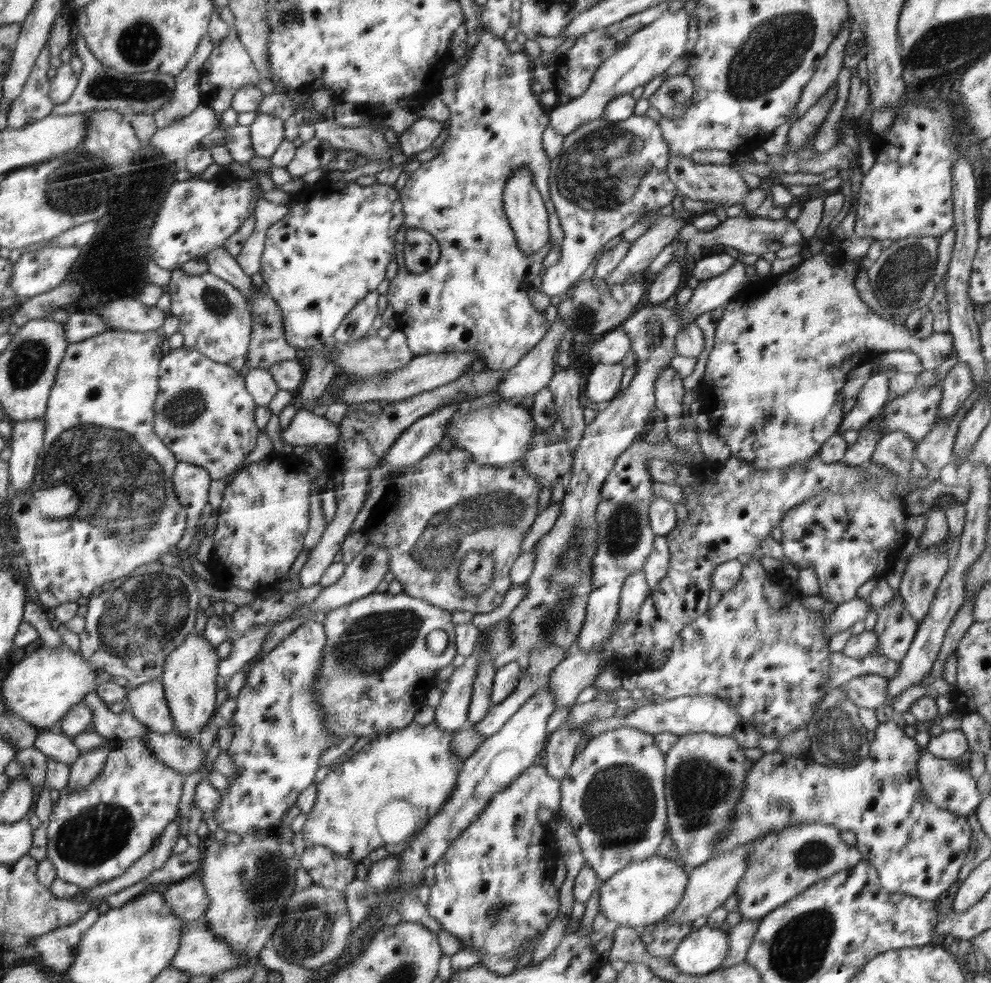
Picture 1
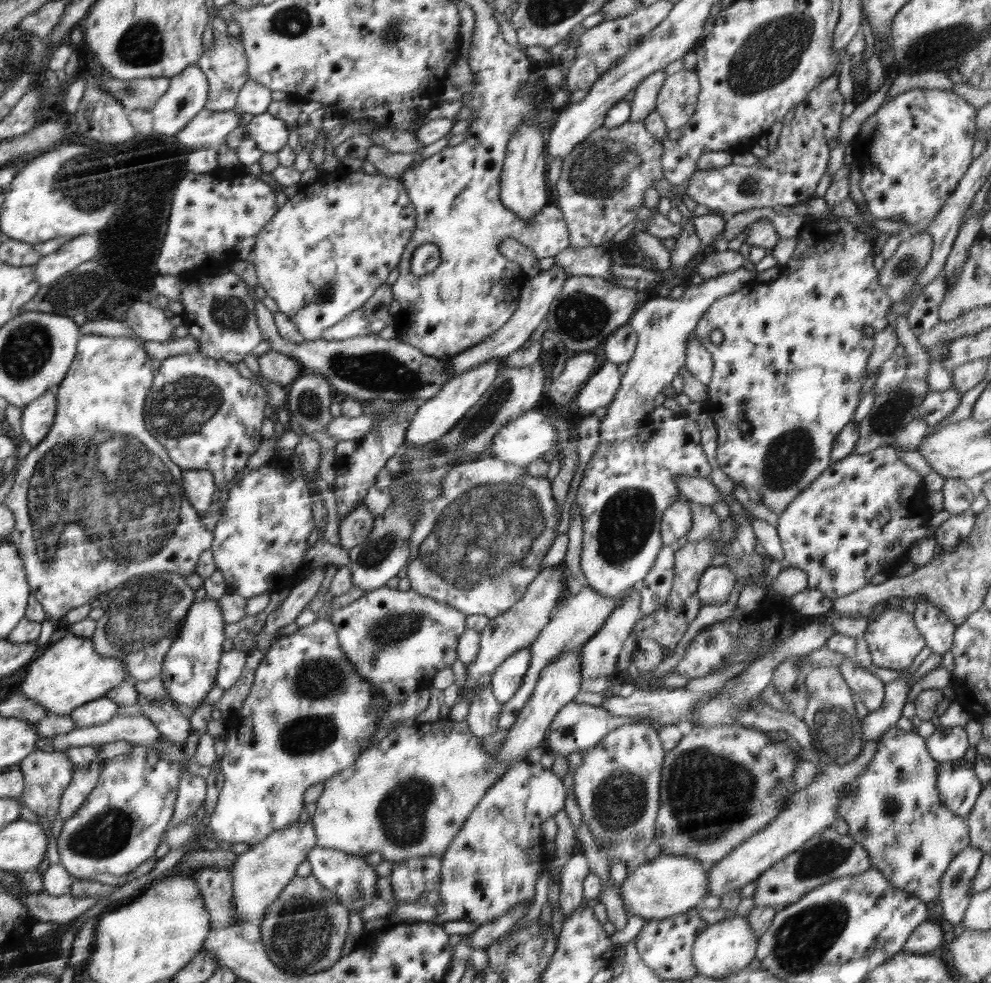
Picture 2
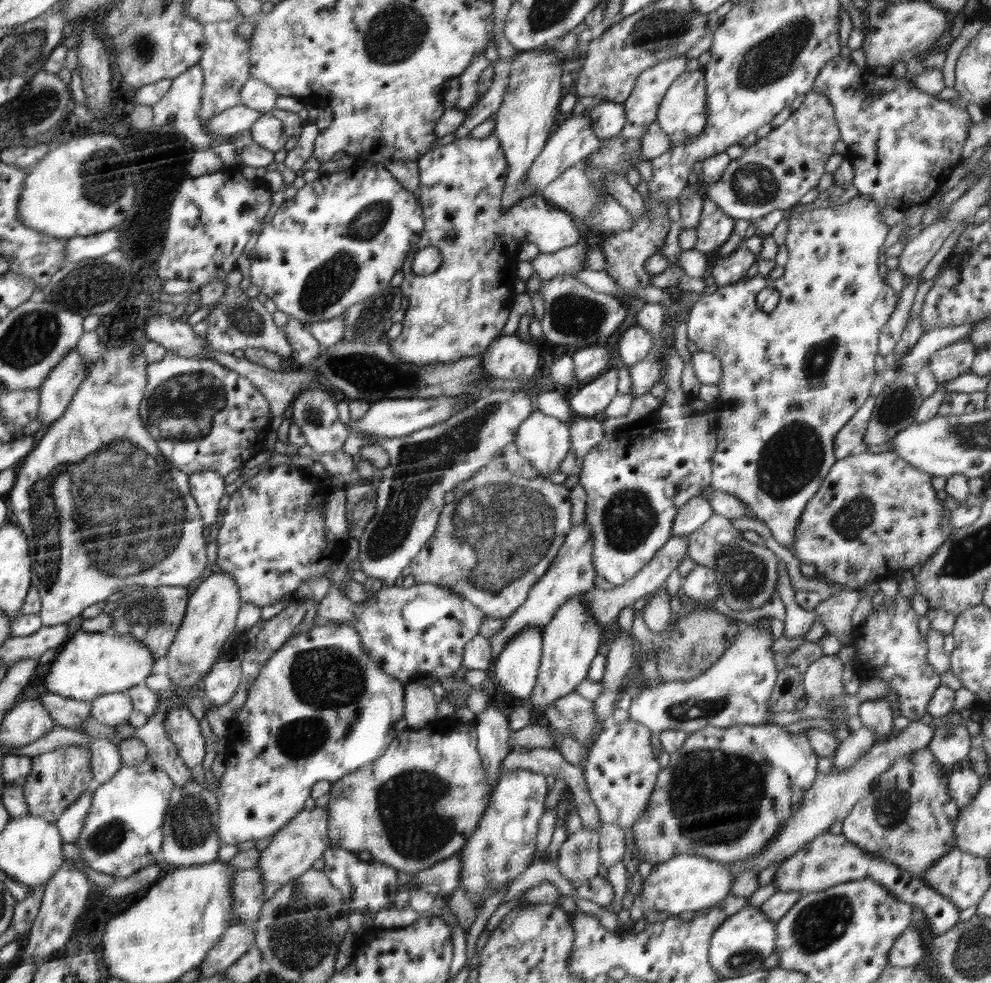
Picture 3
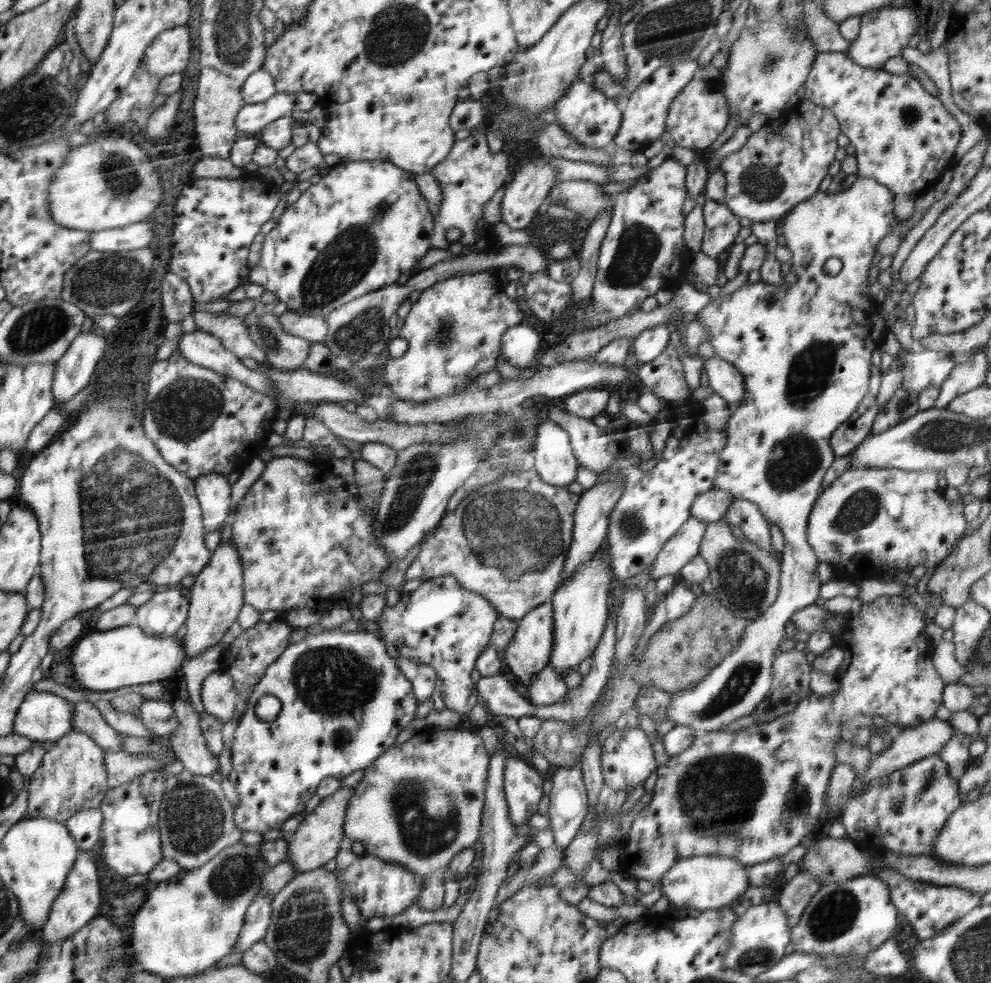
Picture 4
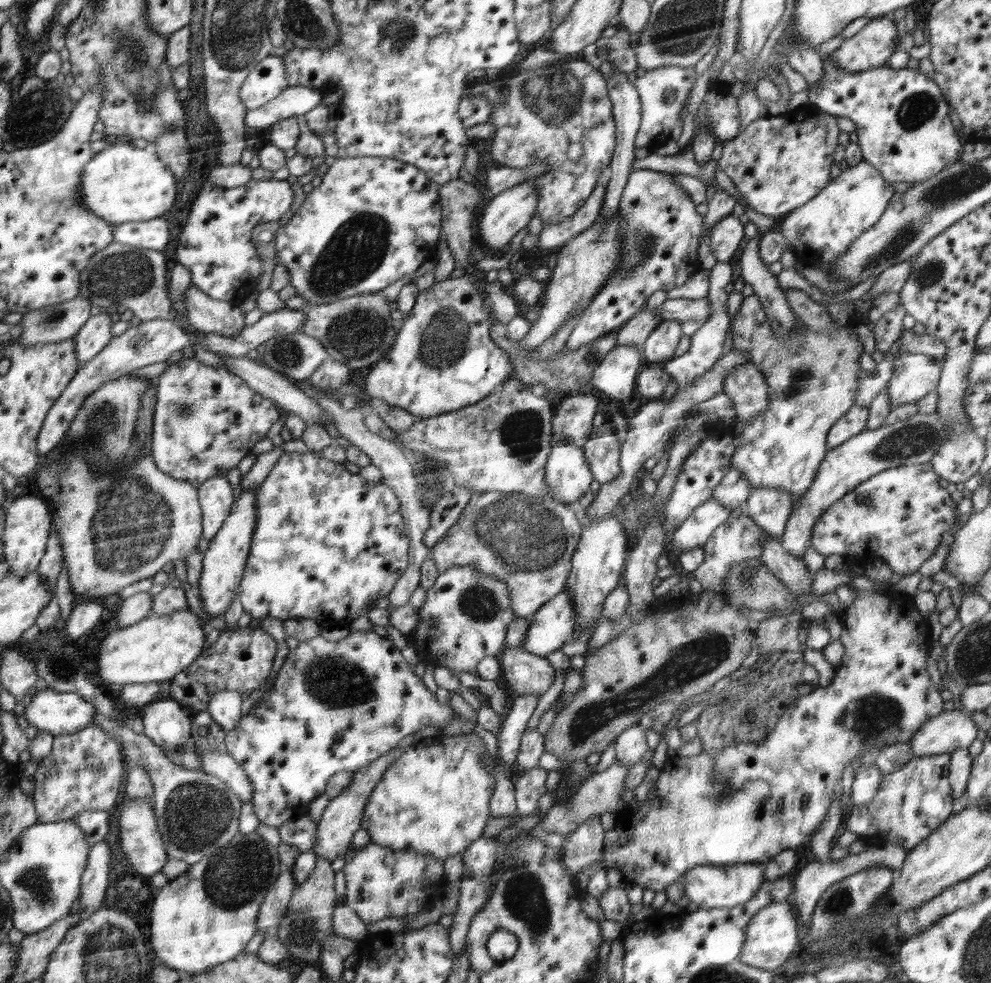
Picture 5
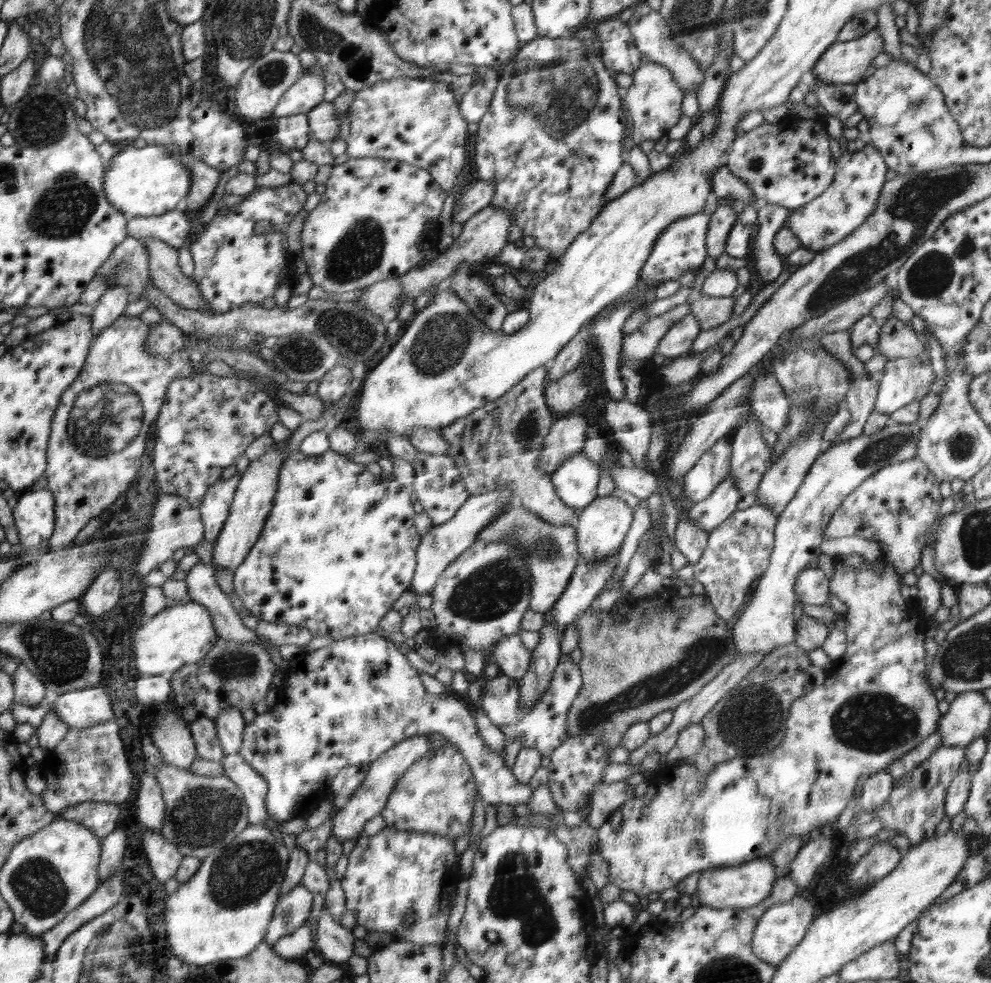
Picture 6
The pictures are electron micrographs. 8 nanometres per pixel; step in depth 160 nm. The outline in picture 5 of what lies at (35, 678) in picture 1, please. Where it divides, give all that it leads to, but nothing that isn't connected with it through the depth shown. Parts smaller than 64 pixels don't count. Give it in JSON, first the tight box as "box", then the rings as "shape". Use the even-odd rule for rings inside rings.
{"box":[97,610,208,684],"shape":[[[190,610],[156,614],[106,634],[97,654],[98,674],[108,684],[157,682],[176,677],[204,652],[208,628]]]}

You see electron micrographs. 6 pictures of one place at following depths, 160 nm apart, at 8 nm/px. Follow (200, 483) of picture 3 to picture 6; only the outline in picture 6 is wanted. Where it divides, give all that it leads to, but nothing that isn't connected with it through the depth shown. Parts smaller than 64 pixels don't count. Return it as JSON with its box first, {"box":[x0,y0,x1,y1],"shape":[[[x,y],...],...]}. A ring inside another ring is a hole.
{"box":[200,474,241,542],"shape":[[[237,474],[229,480],[217,482],[202,501],[200,512],[202,522],[205,522],[205,537],[208,542],[216,542],[221,530],[225,528],[240,481],[241,476]]]}

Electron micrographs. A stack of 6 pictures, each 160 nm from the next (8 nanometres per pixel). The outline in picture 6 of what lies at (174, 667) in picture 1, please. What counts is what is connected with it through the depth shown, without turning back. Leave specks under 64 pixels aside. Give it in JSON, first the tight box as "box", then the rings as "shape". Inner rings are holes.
{"box":[212,434,292,572],"shape":[[[291,434],[286,440],[275,442],[263,456],[257,460],[250,461],[248,470],[241,476],[240,484],[237,486],[236,497],[233,499],[232,512],[225,522],[225,528],[221,530],[220,536],[213,543],[212,565],[220,569],[230,569],[234,572],[245,562],[252,552],[258,537],[261,536],[265,522],[272,512],[274,501],[277,498],[278,482],[282,466],[286,464],[286,458],[292,454],[286,450]]]}

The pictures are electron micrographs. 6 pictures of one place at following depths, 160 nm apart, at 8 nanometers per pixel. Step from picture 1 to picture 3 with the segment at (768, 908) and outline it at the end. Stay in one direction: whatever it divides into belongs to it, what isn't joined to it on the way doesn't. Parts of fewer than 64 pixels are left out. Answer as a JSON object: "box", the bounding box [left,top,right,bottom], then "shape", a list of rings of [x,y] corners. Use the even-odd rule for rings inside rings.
{"box":[773,831,960,938],"shape":[[[826,831],[815,836],[804,848],[780,863],[773,881],[780,892],[799,890],[807,895],[810,892],[818,892],[842,884],[842,882],[862,879],[879,882],[889,890],[890,894],[894,895],[896,900],[922,910],[935,938],[950,931],[959,922],[960,909],[936,892],[922,878],[914,878],[894,863],[856,846],[842,833],[833,834]]]}

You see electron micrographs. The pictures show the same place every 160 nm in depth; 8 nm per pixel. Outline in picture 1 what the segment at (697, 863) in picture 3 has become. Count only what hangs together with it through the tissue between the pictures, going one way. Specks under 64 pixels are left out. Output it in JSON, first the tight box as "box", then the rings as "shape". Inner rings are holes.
{"box":[597,854,688,928],"shape":[[[656,854],[643,861],[631,862],[601,882],[597,890],[600,896],[598,907],[608,921],[622,926],[644,928],[662,921],[678,906],[688,881],[688,867],[682,867],[679,862]]]}

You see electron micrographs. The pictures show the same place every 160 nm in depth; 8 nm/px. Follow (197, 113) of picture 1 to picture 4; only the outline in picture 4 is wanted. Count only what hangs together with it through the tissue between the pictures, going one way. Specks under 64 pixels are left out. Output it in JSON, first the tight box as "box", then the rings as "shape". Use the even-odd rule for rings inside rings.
{"box":[236,93,318,135],"shape":[[[276,93],[262,103],[246,102],[237,114],[236,125],[240,134],[257,135],[264,126],[287,112],[312,110],[318,97],[309,93]]]}

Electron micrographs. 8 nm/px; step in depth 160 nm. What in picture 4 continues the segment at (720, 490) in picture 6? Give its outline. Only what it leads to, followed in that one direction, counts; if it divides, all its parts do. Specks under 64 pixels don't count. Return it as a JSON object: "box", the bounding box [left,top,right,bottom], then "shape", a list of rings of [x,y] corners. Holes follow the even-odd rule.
{"box":[650,516,708,584],"shape":[[[691,516],[679,529],[676,534],[664,546],[656,559],[651,563],[652,570],[650,570],[650,578],[655,580],[652,582],[656,584],[658,578],[666,575],[675,575],[680,572],[692,558],[695,558],[699,552],[699,546],[705,533],[708,522],[704,522],[703,520],[698,520]]]}

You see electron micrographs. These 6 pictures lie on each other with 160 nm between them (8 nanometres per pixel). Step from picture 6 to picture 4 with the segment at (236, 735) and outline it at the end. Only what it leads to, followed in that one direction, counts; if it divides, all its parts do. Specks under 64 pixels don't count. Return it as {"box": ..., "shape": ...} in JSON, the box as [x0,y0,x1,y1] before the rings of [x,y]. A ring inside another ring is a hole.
{"box":[201,669,239,720],"shape":[[[216,669],[205,676],[201,686],[201,699],[205,713],[222,720],[232,719],[239,694],[229,672]]]}

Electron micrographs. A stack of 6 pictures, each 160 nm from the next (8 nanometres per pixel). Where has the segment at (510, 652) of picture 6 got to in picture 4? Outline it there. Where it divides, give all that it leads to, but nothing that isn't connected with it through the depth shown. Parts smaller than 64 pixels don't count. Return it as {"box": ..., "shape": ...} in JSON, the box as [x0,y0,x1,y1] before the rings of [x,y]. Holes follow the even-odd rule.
{"box":[526,664,567,705],"shape":[[[549,664],[537,672],[532,684],[526,687],[530,694],[529,702],[533,704],[552,705],[567,693],[564,679],[556,676],[553,666]]]}

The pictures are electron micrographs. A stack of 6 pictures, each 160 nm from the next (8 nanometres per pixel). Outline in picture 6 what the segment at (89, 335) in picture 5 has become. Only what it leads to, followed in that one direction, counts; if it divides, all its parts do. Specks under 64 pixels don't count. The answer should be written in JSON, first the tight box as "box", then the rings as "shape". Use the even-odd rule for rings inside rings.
{"box":[93,284,130,338],"shape":[[[120,284],[107,288],[106,292],[97,300],[94,308],[93,318],[93,336],[96,338],[113,324],[121,314],[124,313],[126,306],[130,302],[128,289]]]}

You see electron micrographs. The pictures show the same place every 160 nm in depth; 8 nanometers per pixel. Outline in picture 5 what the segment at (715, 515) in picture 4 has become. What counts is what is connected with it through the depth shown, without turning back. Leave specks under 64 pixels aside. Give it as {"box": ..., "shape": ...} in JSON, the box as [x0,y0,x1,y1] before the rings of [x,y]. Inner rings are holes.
{"box":[711,467,752,509],"shape":[[[731,467],[712,492],[711,498],[716,499],[720,506],[732,509],[740,506],[742,502],[747,502],[752,489],[750,480],[743,476],[738,469]]]}

